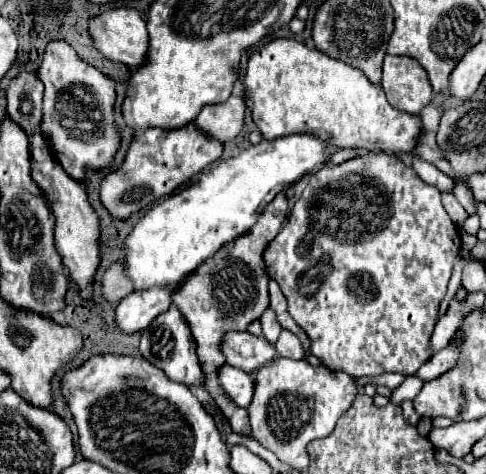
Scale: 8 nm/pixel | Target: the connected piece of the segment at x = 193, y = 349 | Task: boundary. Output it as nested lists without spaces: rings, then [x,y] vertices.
[[[171,304],[169,310],[159,314],[157,318],[153,318],[153,322],[141,332],[139,350],[141,350],[141,356],[145,356],[145,360],[149,360],[157,368],[161,368],[173,382],[199,386],[203,370],[201,370],[199,358],[197,358],[197,342],[191,336],[191,330],[189,330],[185,318],[181,316],[181,312],[177,310],[177,306]]]

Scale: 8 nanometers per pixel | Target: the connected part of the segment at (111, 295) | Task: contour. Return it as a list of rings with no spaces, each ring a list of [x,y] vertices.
[[[115,262],[105,270],[101,290],[103,290],[103,298],[111,304],[117,304],[125,294],[133,292],[133,290],[129,290],[129,282],[125,282],[125,278],[121,278],[121,262]]]

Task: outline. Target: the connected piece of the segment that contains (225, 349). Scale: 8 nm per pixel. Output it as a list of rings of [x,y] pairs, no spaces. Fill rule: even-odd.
[[[227,332],[221,342],[221,352],[225,354],[225,362],[241,368],[245,372],[259,370],[265,362],[271,362],[277,352],[275,346],[265,342],[263,336],[253,336],[249,332]]]

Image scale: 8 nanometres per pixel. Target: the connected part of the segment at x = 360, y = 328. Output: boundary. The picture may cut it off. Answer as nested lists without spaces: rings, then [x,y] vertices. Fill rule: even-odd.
[[[377,152],[377,154],[363,154],[363,156],[357,156],[357,158],[351,158],[343,164],[339,164],[339,166],[327,164],[321,170],[313,172],[309,176],[309,182],[307,182],[303,194],[299,196],[289,218],[285,220],[281,232],[269,242],[269,246],[263,254],[263,260],[265,260],[265,270],[267,270],[269,278],[273,278],[279,284],[281,292],[285,294],[285,298],[289,302],[289,314],[311,338],[313,356],[317,356],[327,368],[347,372],[353,378],[377,376],[381,372],[399,372],[403,376],[411,376],[431,356],[429,338],[433,334],[437,310],[439,310],[439,304],[441,304],[441,300],[447,292],[447,284],[449,284],[451,268],[453,268],[453,258],[455,258],[459,248],[461,248],[459,228],[447,216],[447,212],[441,204],[439,188],[423,182],[417,176],[417,172],[401,160],[399,154]]]

